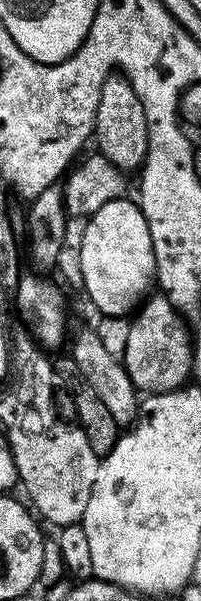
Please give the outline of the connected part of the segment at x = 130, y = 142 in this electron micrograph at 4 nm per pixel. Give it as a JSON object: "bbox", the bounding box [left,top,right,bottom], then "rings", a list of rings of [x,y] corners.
{"bbox":[93,74,147,174],"rings":[[[112,74],[101,86],[100,101],[94,116],[93,144],[96,144],[98,155],[103,156],[124,174],[142,169],[147,158],[147,119],[141,106],[141,98],[133,90],[126,76]]]}

